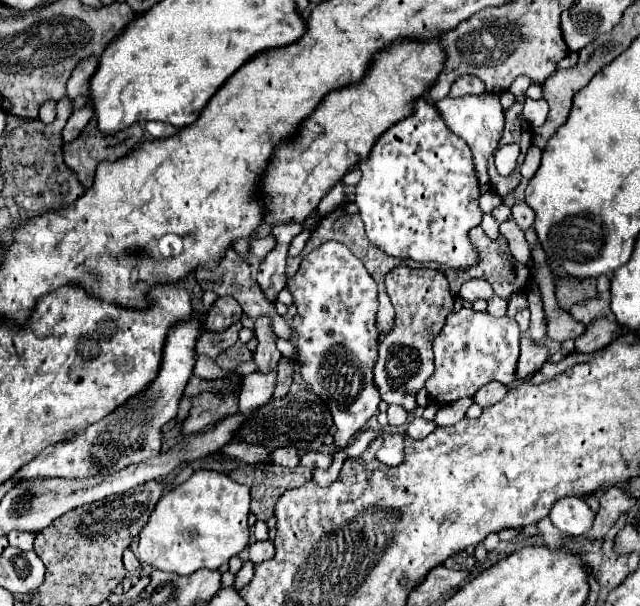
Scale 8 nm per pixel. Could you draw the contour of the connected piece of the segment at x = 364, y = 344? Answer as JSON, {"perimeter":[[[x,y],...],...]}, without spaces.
{"perimeter":[[[327,241],[321,247],[313,249],[309,255],[303,257],[301,267],[295,277],[287,279],[287,289],[295,297],[297,315],[293,317],[293,331],[297,337],[297,353],[301,363],[301,375],[303,381],[311,385],[315,395],[319,395],[323,401],[327,401],[333,421],[337,425],[335,437],[335,451],[311,451],[301,455],[301,465],[307,469],[327,469],[333,461],[333,455],[341,449],[345,449],[351,441],[351,437],[379,411],[379,391],[373,385],[373,367],[377,361],[377,347],[379,347],[379,331],[375,327],[377,317],[377,283],[367,273],[365,265],[339,241]]]}

